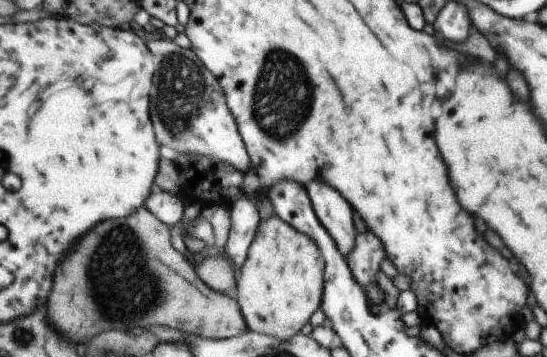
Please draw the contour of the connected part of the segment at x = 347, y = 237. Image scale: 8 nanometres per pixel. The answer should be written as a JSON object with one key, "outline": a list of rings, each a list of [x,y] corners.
{"outline":[[[312,181],[304,185],[312,210],[319,219],[320,226],[331,235],[340,254],[348,256],[355,249],[352,210],[348,201],[327,182]]]}

